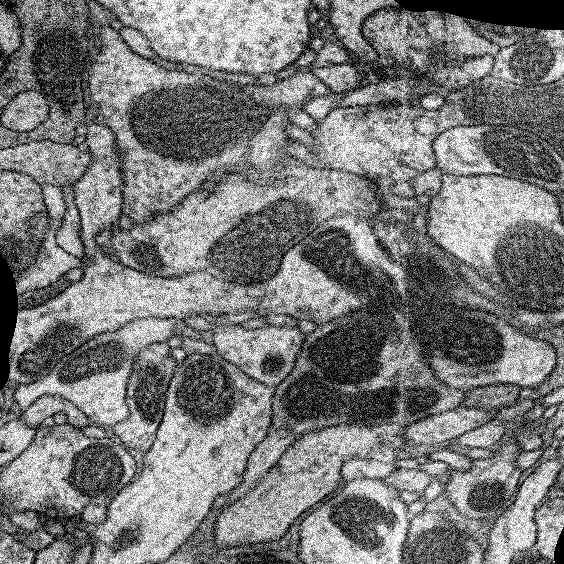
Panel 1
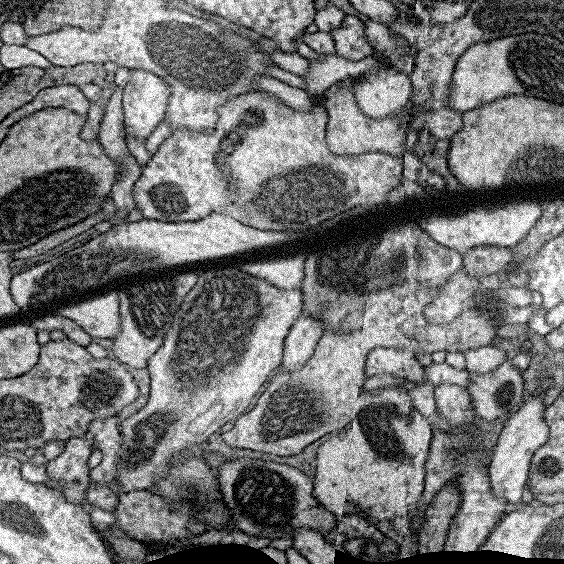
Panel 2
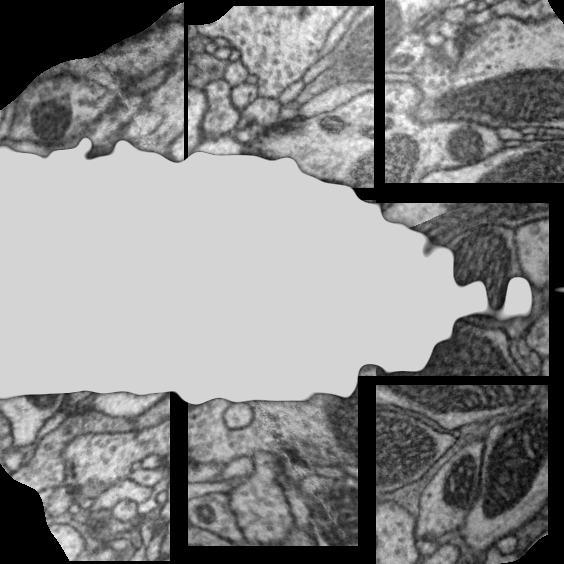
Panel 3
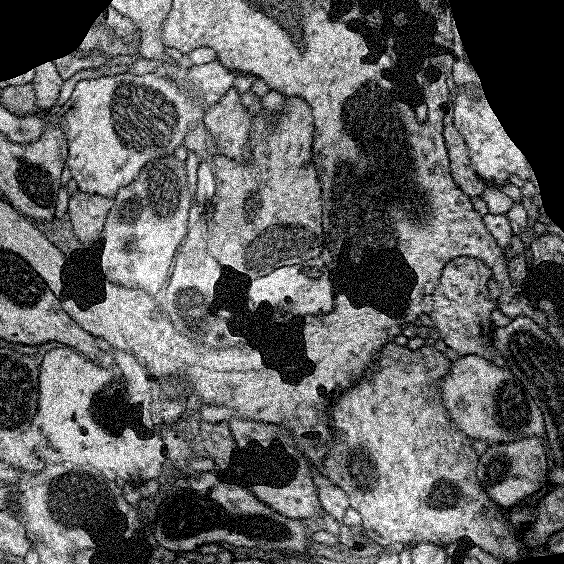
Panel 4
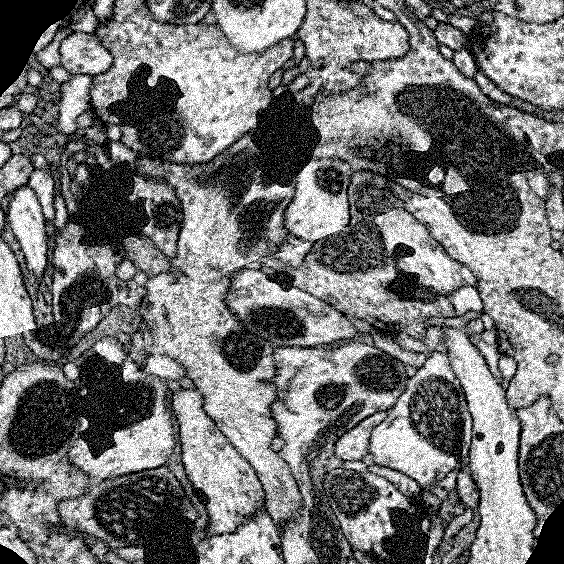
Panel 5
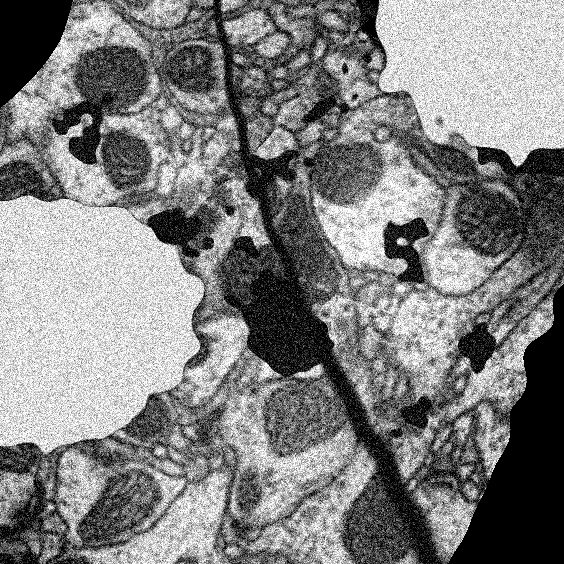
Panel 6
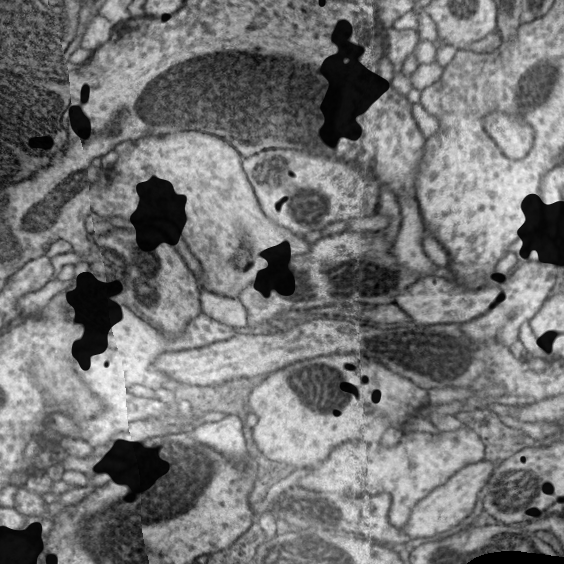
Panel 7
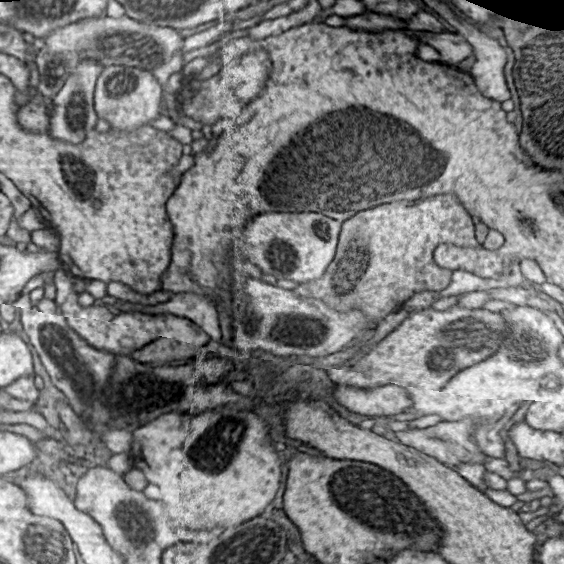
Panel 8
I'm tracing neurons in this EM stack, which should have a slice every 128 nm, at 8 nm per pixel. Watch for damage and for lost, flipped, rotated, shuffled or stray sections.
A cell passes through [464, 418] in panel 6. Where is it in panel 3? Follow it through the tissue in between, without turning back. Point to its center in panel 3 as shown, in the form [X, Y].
[235, 74]

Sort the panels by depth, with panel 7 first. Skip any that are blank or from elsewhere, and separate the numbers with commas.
7, 8, 4, 5, 6, 1, 2, 3

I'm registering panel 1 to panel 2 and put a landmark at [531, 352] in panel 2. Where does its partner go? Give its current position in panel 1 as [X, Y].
[524, 465]

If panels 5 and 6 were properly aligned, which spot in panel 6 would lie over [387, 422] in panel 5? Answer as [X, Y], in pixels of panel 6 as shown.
[101, 450]

